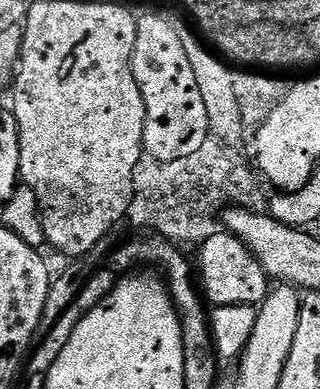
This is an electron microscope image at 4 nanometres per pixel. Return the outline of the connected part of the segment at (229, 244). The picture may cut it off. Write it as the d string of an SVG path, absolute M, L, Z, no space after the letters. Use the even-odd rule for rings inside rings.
M228 231L213 234L199 246L201 252L201 269L199 265L199 285L204 296L214 306L251 305L259 307L271 292L271 279L263 271L259 259L251 255L238 237ZM209 297L210 299L209 299Z

